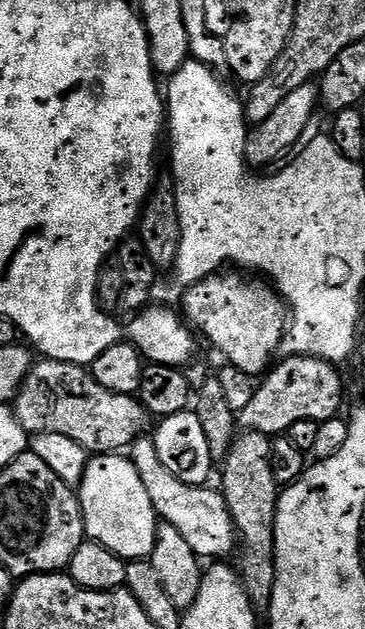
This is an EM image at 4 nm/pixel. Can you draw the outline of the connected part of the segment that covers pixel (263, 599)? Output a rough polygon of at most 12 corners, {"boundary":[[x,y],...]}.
{"boundary":[[242,433],[219,486],[254,607],[273,598],[279,487],[270,435]]}

